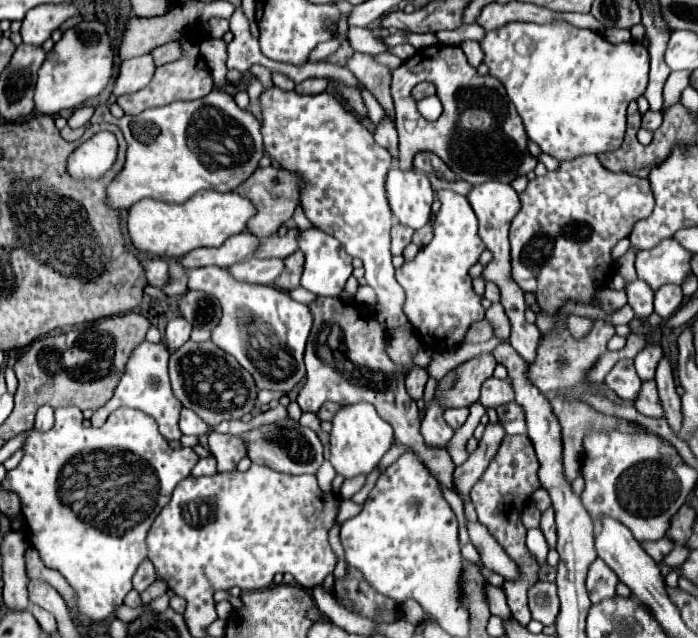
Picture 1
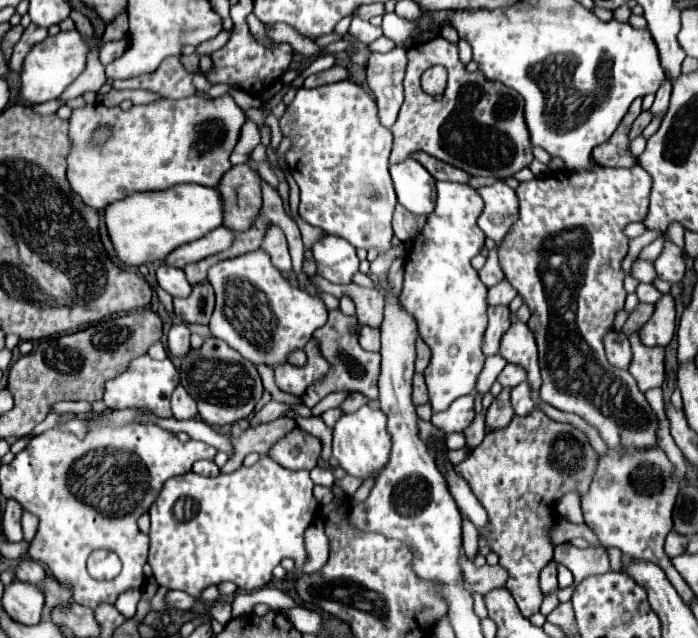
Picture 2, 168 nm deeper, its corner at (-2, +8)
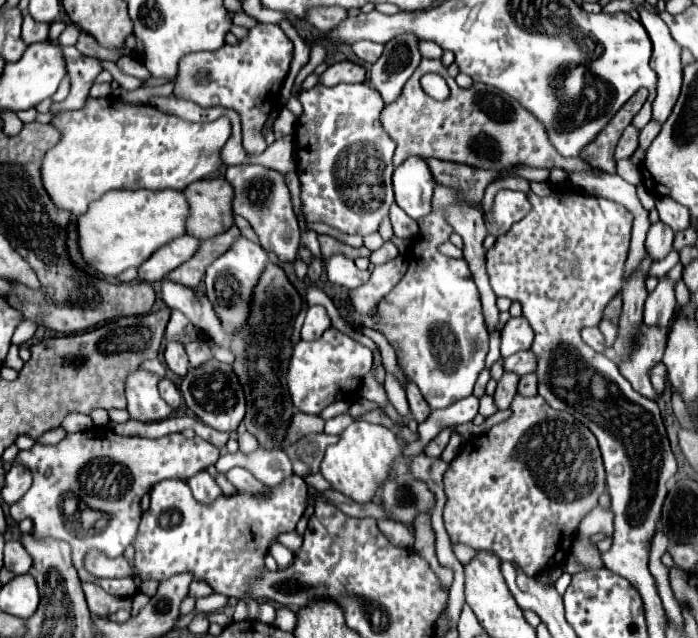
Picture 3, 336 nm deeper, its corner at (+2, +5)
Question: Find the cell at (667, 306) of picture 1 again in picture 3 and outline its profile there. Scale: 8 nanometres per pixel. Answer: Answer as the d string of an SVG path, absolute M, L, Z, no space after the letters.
M663 222L651 224L651 228L647 232L645 248L647 248L647 252L651 254L653 260L661 260L673 248L673 230Z

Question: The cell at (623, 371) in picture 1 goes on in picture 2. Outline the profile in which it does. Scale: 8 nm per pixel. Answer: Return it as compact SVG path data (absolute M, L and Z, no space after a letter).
M609 331L605 337L605 351L607 351L607 359L613 367L619 369L629 369L631 365L631 343L625 337L625 333L617 333L617 331Z

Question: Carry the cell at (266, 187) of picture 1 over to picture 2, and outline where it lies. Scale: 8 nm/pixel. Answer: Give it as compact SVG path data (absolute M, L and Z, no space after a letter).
M235 165L227 171L217 189L225 199L223 225L233 231L247 231L263 207L259 171L249 165Z

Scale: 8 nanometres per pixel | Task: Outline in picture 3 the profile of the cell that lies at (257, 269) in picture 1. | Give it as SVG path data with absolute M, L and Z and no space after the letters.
M239 164L239 166L229 166L225 178L235 190L233 212L249 220L265 250L275 252L281 258L281 262L293 262L301 242L301 228L293 212L291 192L287 188L285 174L279 174L277 170L267 170L265 166Z

